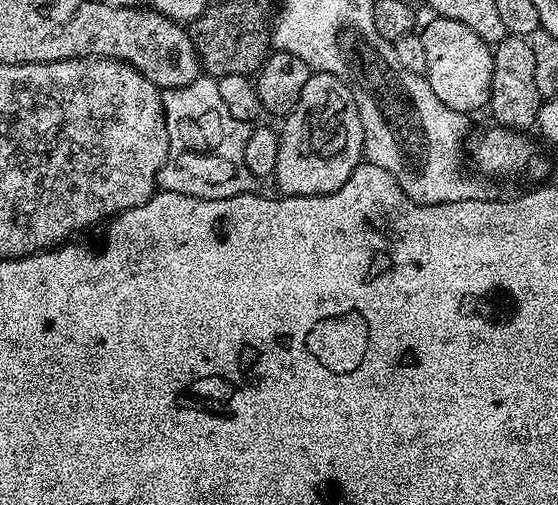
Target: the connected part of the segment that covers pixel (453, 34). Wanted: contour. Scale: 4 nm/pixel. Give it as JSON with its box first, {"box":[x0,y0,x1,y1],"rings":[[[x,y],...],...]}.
{"box":[419,16,493,114],"rings":[[[436,16],[419,33],[422,47],[426,49],[426,70],[423,75],[430,82],[430,90],[446,102],[452,112],[473,114],[483,109],[492,96],[493,49],[470,26],[454,22],[445,16]]]}

